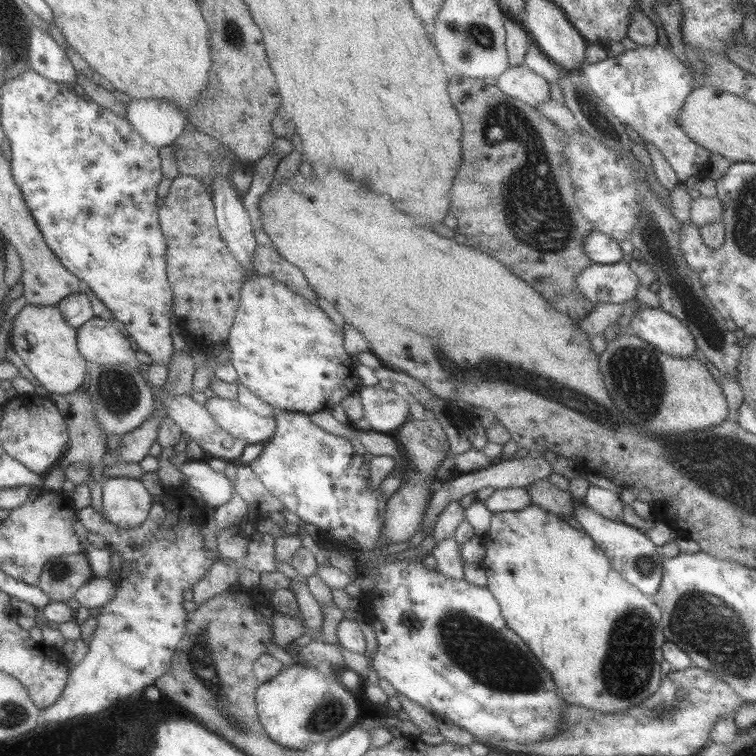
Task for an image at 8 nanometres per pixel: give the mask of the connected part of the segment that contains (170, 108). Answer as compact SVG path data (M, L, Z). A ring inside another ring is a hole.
M141 98L132 100L126 104L125 118L133 127L133 130L141 136L141 138L154 146L155 148L170 146L170 144L183 132L185 125L188 123L186 113L179 108L175 108L175 104L169 104L165 100L157 100L157 98Z

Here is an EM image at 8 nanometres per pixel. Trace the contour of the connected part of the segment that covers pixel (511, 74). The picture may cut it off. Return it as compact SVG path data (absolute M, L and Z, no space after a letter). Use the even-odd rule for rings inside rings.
M524 64L509 66L499 75L494 85L501 93L521 100L533 108L537 109L541 102L549 98L549 84Z

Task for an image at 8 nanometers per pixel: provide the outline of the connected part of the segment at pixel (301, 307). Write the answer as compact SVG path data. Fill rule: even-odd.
M257 274L244 278L239 293L239 305L225 342L230 352L228 362L237 374L237 384L242 384L273 409L306 415L329 410L340 404L345 396L358 394L362 385L351 356L344 351L342 328L335 325L321 308L294 294L289 286Z

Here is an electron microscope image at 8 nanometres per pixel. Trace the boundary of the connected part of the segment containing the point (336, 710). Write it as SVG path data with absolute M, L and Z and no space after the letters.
M293 664L283 668L267 682L258 684L254 694L258 721L267 736L286 749L307 749L316 742L326 742L343 734L356 724L365 713L364 702L360 694L345 689L339 682L337 671L323 667Z

